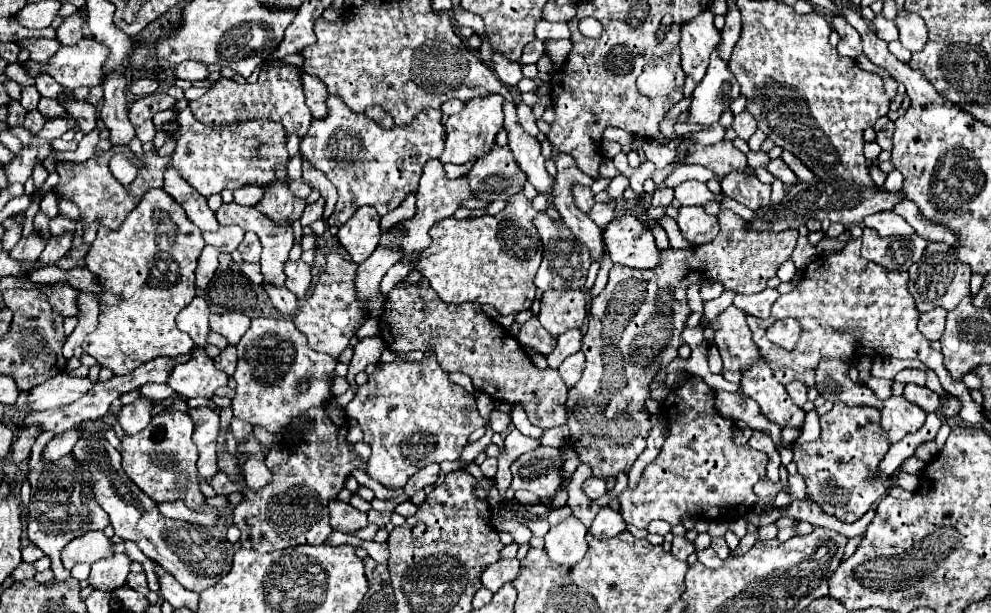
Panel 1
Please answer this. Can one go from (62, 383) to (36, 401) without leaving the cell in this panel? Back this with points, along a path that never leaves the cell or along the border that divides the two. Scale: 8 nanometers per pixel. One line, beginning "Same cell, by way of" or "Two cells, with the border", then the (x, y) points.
Same cell, by way of (52, 394)

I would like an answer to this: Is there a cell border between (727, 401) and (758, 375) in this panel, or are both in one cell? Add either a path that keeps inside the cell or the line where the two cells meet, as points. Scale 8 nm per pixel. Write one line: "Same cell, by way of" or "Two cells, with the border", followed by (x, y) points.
Two cells, with the border (741, 391), (757, 402), (760, 406), (761, 414), (769, 422), (777, 424), (782, 429)

